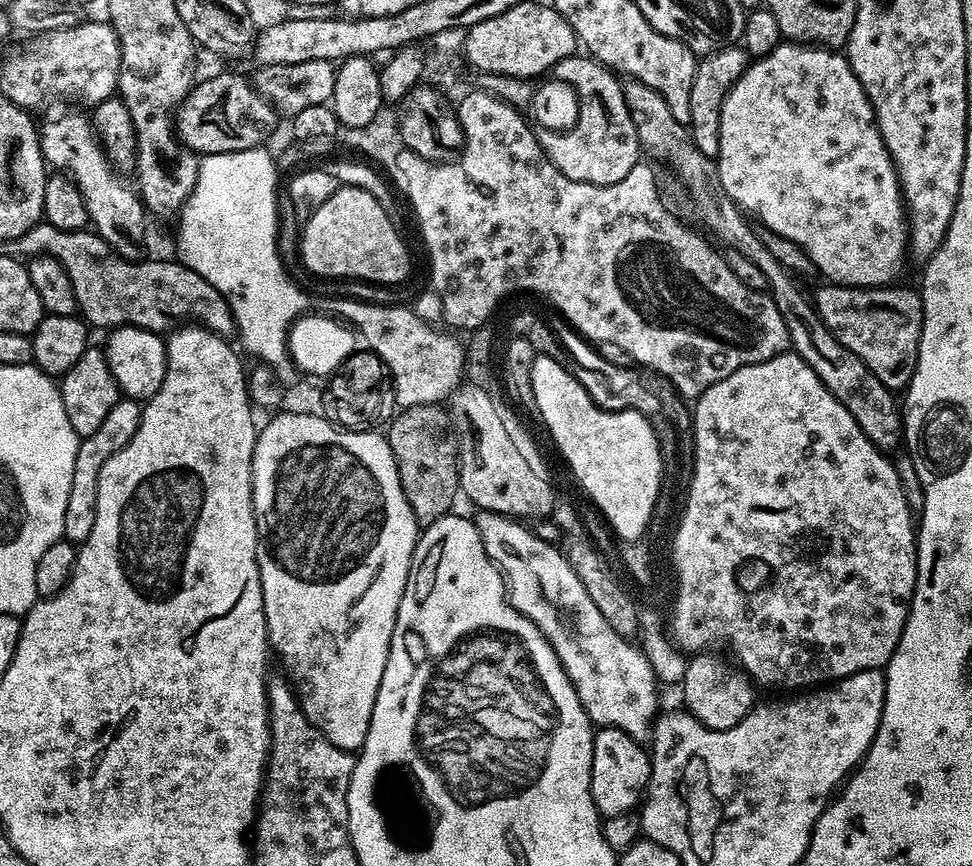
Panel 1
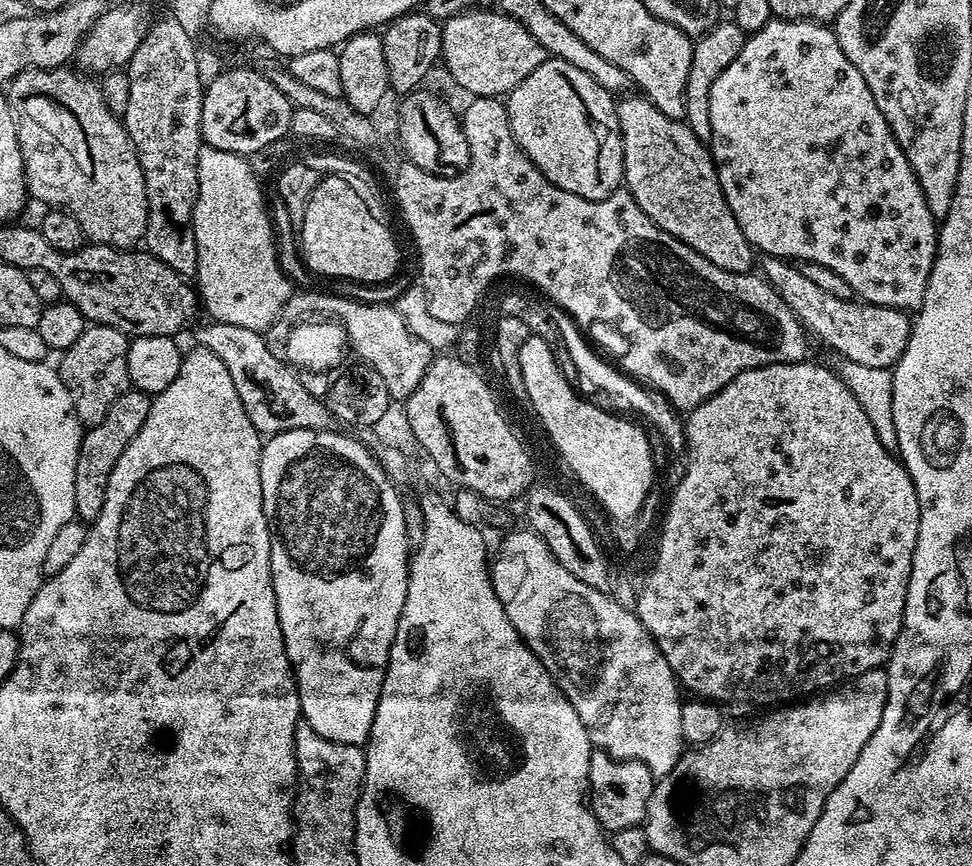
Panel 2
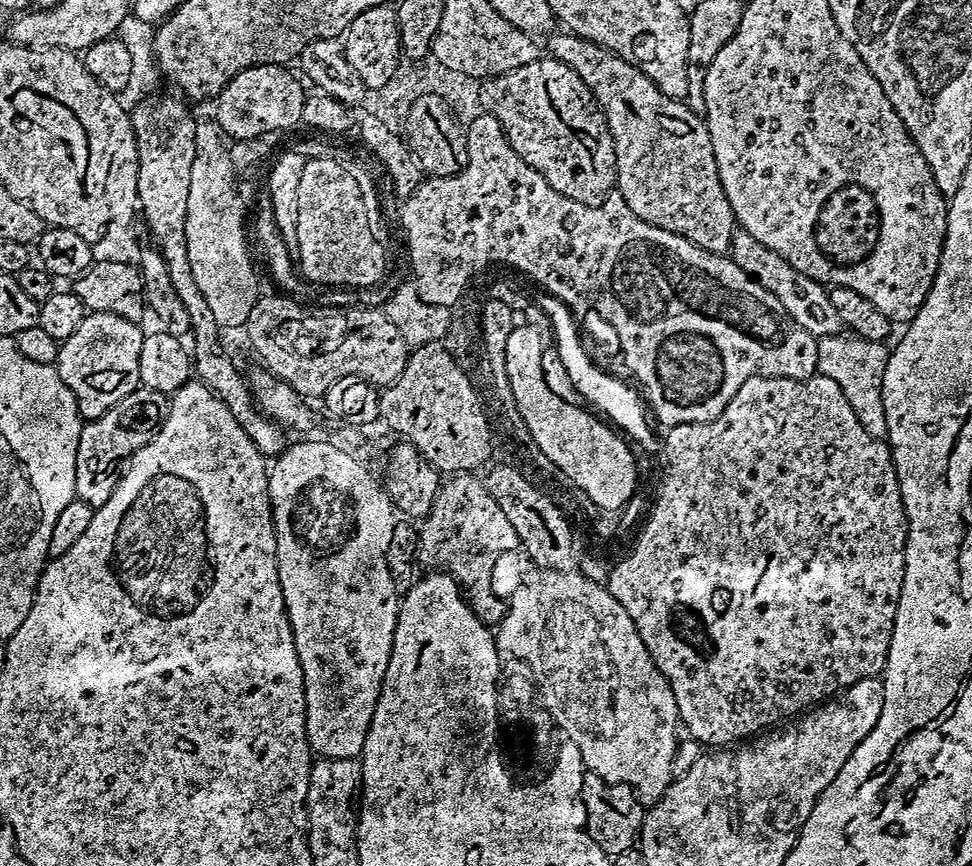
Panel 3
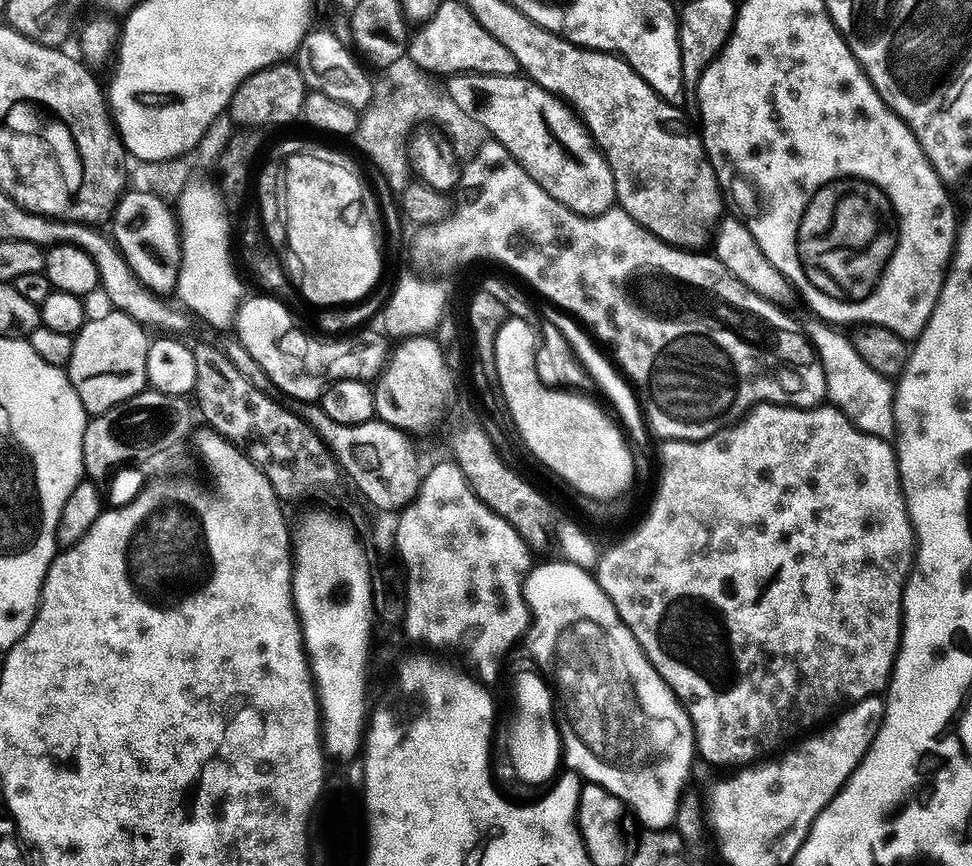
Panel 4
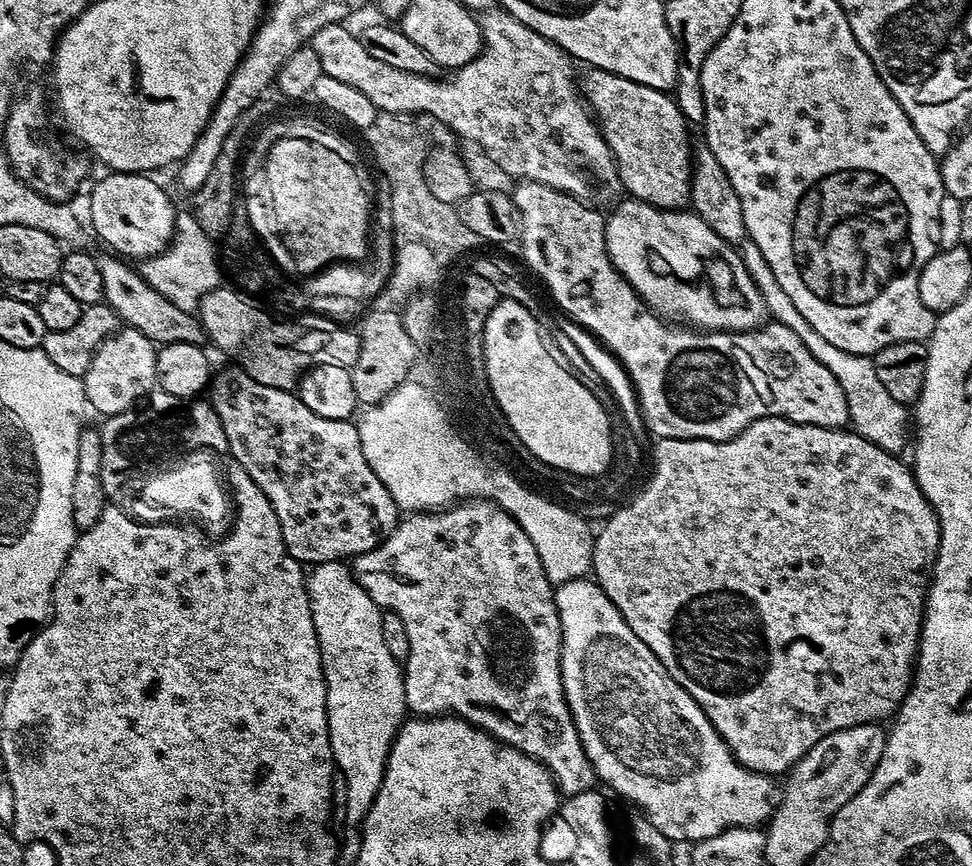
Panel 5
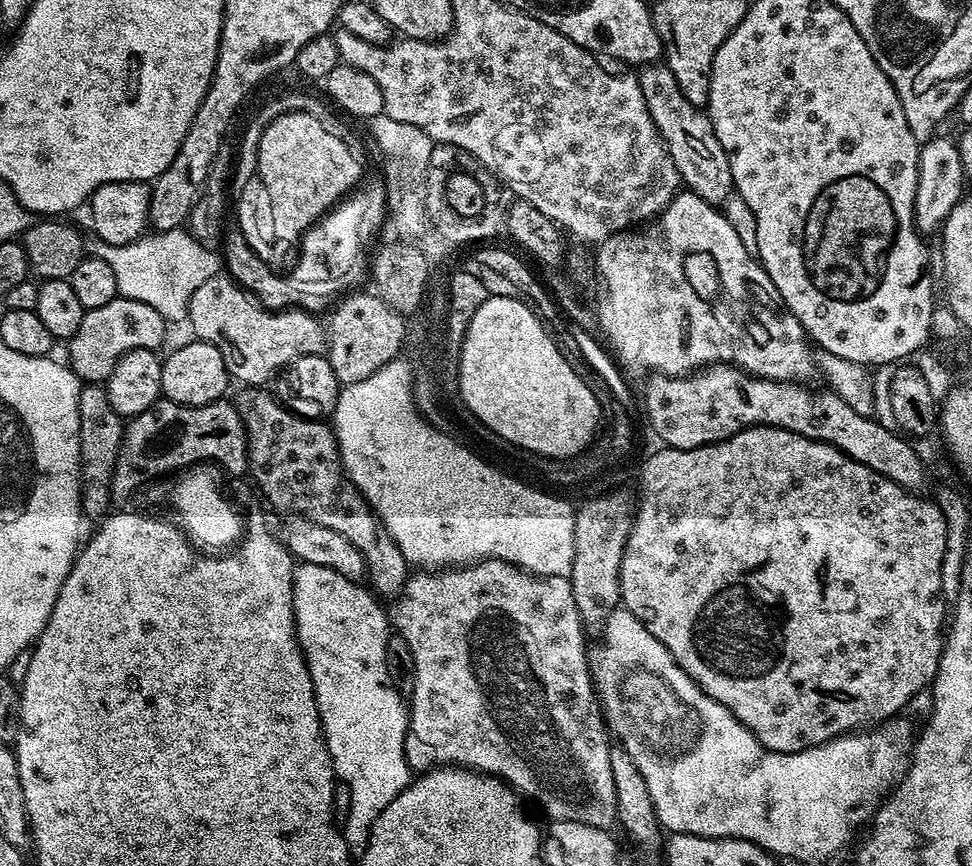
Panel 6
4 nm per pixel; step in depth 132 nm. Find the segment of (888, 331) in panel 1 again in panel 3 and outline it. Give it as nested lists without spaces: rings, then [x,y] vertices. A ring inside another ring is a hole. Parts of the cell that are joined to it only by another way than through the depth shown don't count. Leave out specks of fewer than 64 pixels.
[[[737,227],[732,236],[730,258],[741,270],[746,270],[746,274],[750,278],[754,278],[754,282],[758,282],[758,286],[762,286],[770,294],[774,294],[774,298],[778,298],[778,302],[782,302],[782,310],[786,310],[786,314],[790,314],[790,318],[794,318],[794,322],[798,322],[798,326],[802,326],[802,330],[806,330],[811,336],[817,338],[834,336],[841,331],[842,325],[838,318],[838,310],[834,310],[834,306],[830,302],[828,288],[819,284],[814,278],[802,274],[802,270],[794,270],[794,266],[790,266],[790,262],[786,262],[786,258],[782,258],[778,254],[774,254],[774,250],[762,246],[762,242],[758,242],[758,238],[754,238],[754,234],[750,234],[742,227]]]

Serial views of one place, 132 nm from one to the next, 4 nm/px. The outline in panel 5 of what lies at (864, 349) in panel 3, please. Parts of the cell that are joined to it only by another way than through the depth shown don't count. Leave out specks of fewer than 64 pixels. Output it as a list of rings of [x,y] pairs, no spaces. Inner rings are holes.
[[[745,239],[742,245],[742,255],[750,278],[754,278],[754,286],[758,286],[762,294],[767,315],[775,323],[790,326],[790,330],[794,330],[794,334],[798,334],[798,338],[806,342],[806,350],[810,350],[810,354],[814,354],[814,358],[818,358],[818,362],[822,362],[822,366],[826,366],[826,370],[830,370],[830,374],[838,378],[838,386],[842,386],[842,394],[846,394],[848,424],[851,431],[866,438],[866,442],[874,442],[874,446],[882,450],[893,454],[903,453],[903,448],[907,444],[909,447],[910,444],[910,412],[902,402],[897,402],[882,387],[882,381],[878,379],[878,373],[874,371],[872,357],[850,354],[826,342],[826,338],[822,338],[822,334],[818,334],[818,330],[814,330],[814,326],[810,326],[810,322],[802,318],[802,313],[799,312],[798,306],[794,306],[794,302],[790,302],[786,290],[778,286],[778,278],[774,278],[774,270],[770,270],[770,262],[762,258],[762,250],[758,250],[753,240]]]

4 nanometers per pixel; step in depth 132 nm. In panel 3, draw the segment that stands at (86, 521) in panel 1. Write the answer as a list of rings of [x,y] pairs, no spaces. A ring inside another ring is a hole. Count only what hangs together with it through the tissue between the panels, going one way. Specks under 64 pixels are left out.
[[[146,387],[135,388],[122,402],[110,406],[102,418],[87,421],[80,429],[78,454],[74,458],[74,486],[76,499],[86,502],[93,510],[106,506],[110,502],[113,485],[104,484],[108,480],[108,471],[116,463],[127,461],[142,446],[146,446],[160,431],[160,421],[168,412],[169,397]]]

